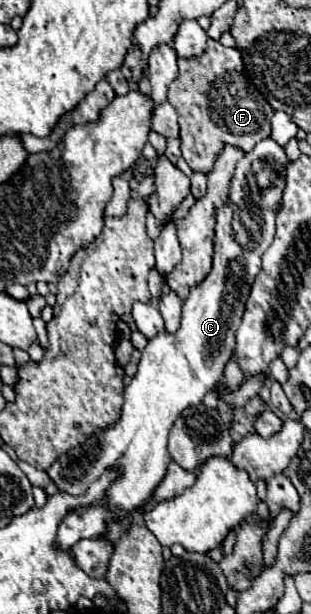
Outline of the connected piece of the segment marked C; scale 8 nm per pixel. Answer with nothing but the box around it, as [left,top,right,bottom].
[47,139,287,517]

